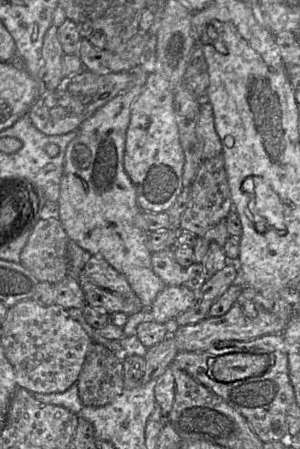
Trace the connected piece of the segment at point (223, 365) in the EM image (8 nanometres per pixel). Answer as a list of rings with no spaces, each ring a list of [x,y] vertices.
[[[230,353],[216,359],[212,373],[217,381],[230,383],[259,376],[269,365],[270,358],[265,354]]]

